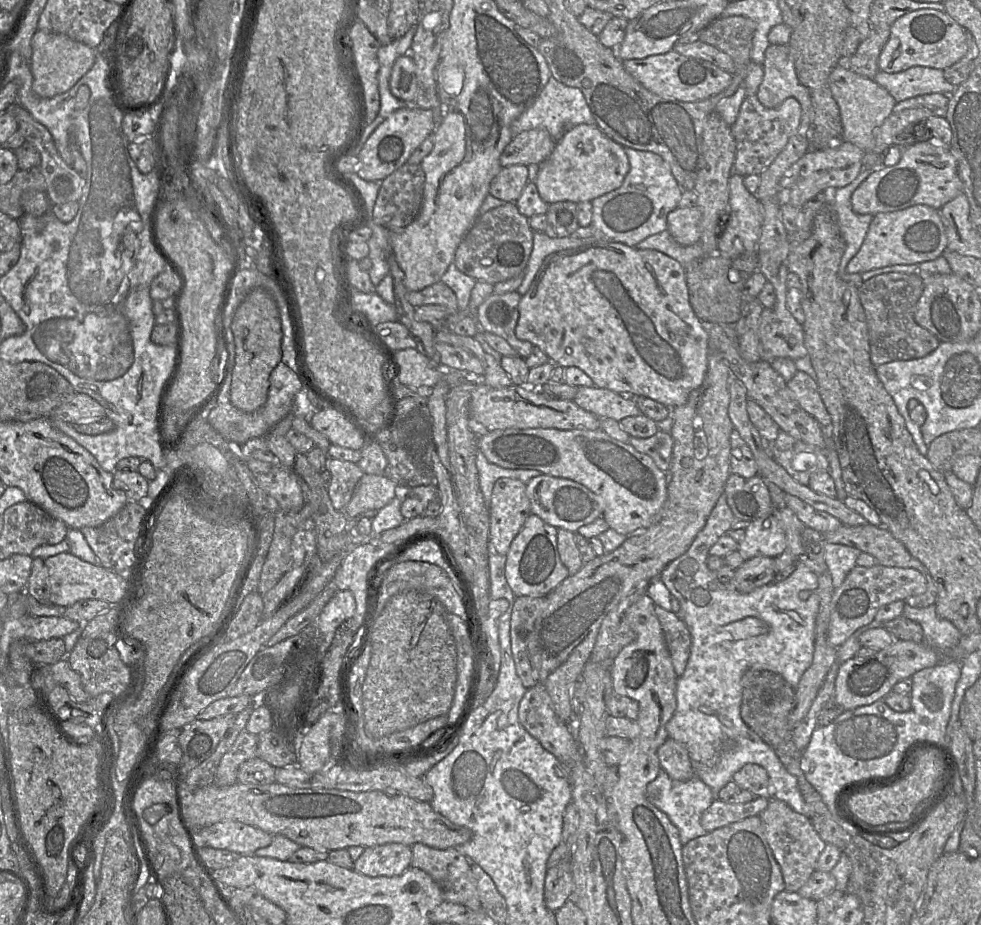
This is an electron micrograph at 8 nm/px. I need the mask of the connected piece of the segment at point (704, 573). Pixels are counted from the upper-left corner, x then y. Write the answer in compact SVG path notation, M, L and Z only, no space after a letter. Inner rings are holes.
M722 495L711 511L705 526L697 534L689 549L671 561L660 573L659 579L666 585L671 595L679 602L678 616L687 626L691 634L691 652L684 673L678 677L676 684L676 710L666 724L668 737L683 744L688 751L695 777L687 781L671 779L664 770L647 784L646 796L648 801L664 812L677 827L681 844L684 846L690 840L705 836L707 832L701 826L704 811L713 803L719 791L733 779L733 775L746 764L756 764L764 768L768 774L773 797L785 802L795 812L809 818L807 807L797 779L783 766L772 748L753 732L741 717L742 688L741 678L750 668L765 669L776 672L793 687L797 688L804 672L811 666L815 649L816 618L819 611L818 577L803 563L796 563L795 571L785 580L772 582L758 587L750 593L742 594L718 581L715 571L707 566L710 548L722 535L726 535L735 521L737 530L745 529L750 522L736 520L726 497ZM800 591L810 591L810 596L803 601L799 598ZM746 617L756 617L768 626L766 634L744 640L726 640L718 632L719 626L742 620Z

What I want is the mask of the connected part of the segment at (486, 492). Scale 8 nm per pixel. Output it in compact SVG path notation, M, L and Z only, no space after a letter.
M479 450L476 452L475 464L478 471L481 491L487 506L491 500L494 483L499 478L517 479L526 484L530 479L543 475L537 470L502 468L491 463Z

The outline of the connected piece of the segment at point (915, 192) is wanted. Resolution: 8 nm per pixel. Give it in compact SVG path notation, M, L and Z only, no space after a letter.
M919 142L901 146L901 159L894 165L876 169L852 194L852 209L857 214L876 215L895 212L914 205L927 205L940 210L946 203L963 193L957 163L950 149L938 143Z

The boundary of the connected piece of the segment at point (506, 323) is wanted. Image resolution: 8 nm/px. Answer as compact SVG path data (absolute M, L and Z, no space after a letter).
M517 291L493 293L476 309L476 319L484 332L504 338L520 357L526 359L534 345L529 341L519 340L515 335L520 298L521 295Z

